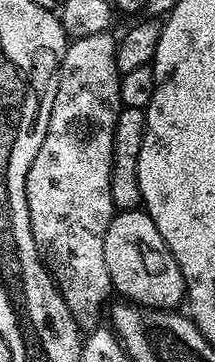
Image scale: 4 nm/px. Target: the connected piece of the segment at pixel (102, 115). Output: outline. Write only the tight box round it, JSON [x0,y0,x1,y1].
[27,32,122,332]

